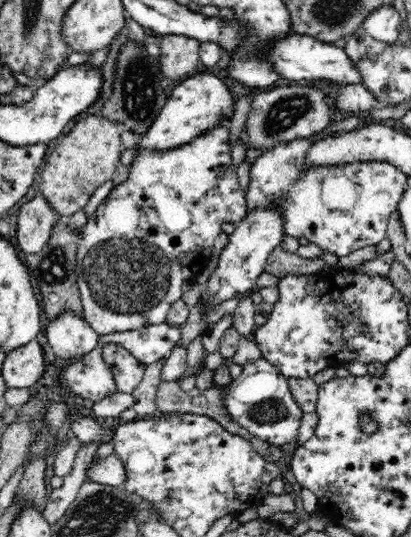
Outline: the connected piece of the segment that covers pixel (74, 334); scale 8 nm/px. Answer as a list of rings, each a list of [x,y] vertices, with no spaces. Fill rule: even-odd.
[[[71,310],[61,312],[57,318],[48,320],[44,325],[44,342],[50,345],[58,361],[70,361],[95,348],[98,341],[97,331],[81,315]]]

